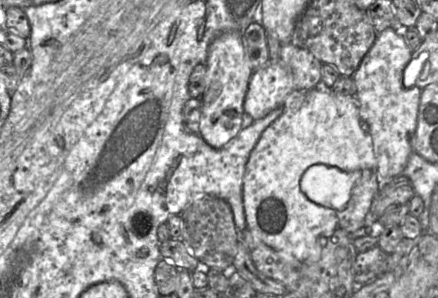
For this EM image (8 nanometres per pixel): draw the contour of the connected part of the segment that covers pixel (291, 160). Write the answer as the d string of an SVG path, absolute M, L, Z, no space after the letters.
M319 86L317 88L302 91L300 97L295 98L288 109L285 109L283 114L278 117L261 135L257 145L253 149L248 163L246 165L245 176L243 180L243 204L246 217L247 228L254 238L259 239L264 244L278 252L281 258L288 262L293 267L300 267L302 264L313 264L319 261L321 257L322 248L327 240L334 234L339 227L338 214L335 209L325 207L314 201L311 201L301 190L300 182L305 171L312 165L325 164L328 166L337 167L346 172L356 170L373 169L378 174L377 158L374 152L374 145L372 137L366 125L362 122L359 112L359 102L355 96L340 95L332 92L330 88Z

